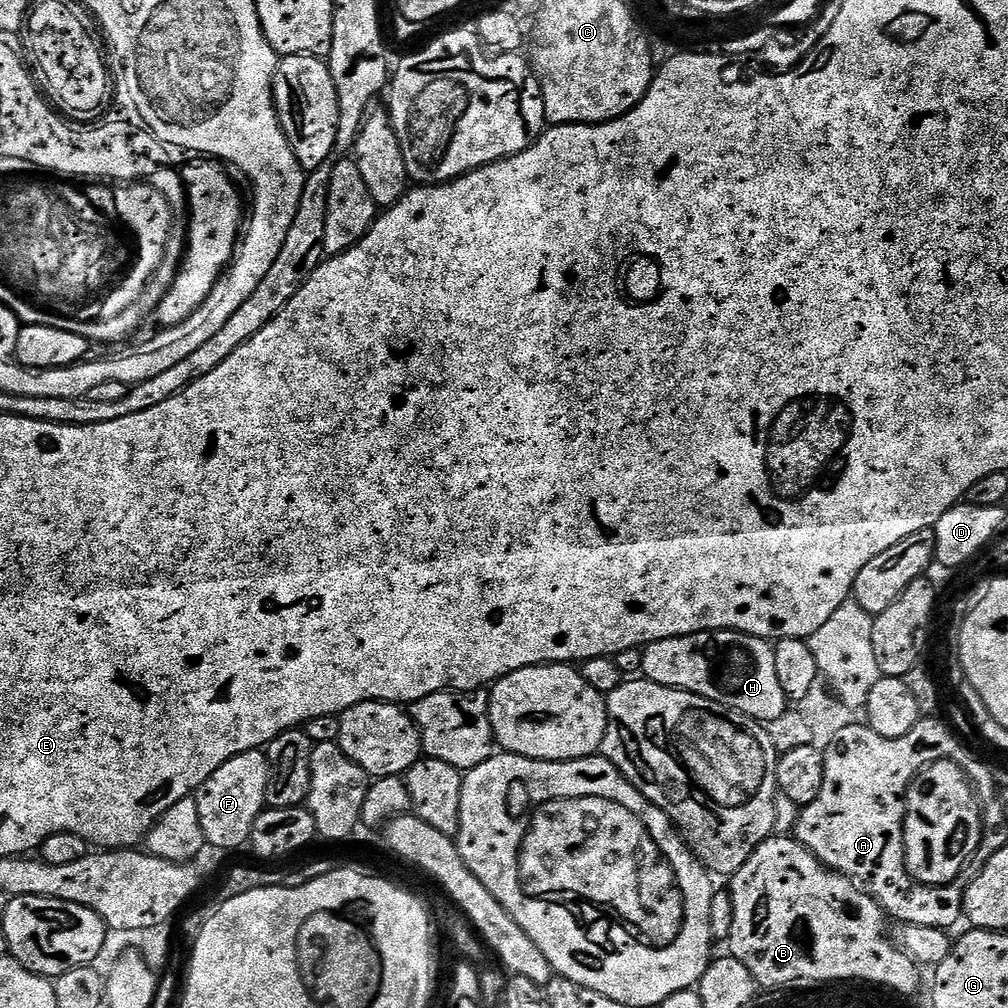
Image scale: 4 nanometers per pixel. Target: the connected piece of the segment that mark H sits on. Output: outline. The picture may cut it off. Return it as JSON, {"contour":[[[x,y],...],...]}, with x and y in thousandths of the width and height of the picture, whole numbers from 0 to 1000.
{"contour":[[[719,625],[716,627],[690,627],[688,631],[674,631],[673,633],[661,633],[654,635],[639,643],[639,662],[637,664],[638,674],[647,675],[651,679],[656,679],[662,683],[672,683],[678,687],[688,687],[696,692],[706,694],[709,698],[714,698],[717,702],[724,702],[728,706],[734,706],[741,710],[743,714],[752,714],[761,716],[768,712],[776,712],[776,708],[783,705],[784,695],[776,685],[776,677],[772,677],[772,665],[768,665],[768,642],[763,636],[752,633],[751,631],[742,631],[738,627],[727,627]]]}

